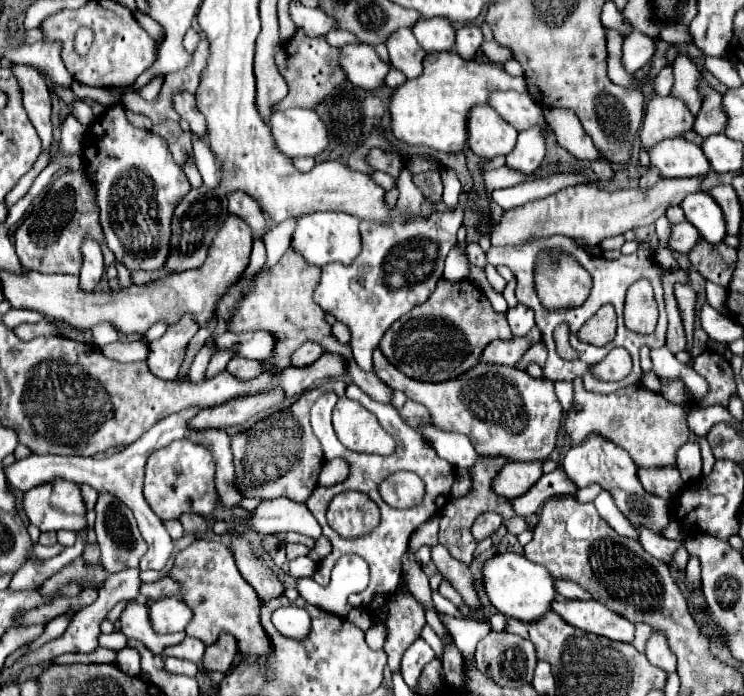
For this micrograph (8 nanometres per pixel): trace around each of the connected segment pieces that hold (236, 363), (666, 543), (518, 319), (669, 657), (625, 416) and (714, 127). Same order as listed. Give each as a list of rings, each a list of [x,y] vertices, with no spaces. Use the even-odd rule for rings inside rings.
[[[233,358],[233,360],[229,360],[229,364],[227,364],[225,370],[227,370],[231,376],[235,376],[237,380],[251,380],[251,378],[255,378],[255,376],[261,372],[257,360],[255,360],[255,362],[243,362],[243,358]]]
[[[640,528],[639,541],[647,552],[666,564],[668,564],[683,543],[683,541],[667,540],[658,537],[648,528]]]
[[[515,306],[507,312],[507,318],[509,318],[509,326],[513,330],[515,336],[525,336],[533,326],[535,326],[535,320],[533,320],[533,314],[531,314],[531,308],[527,306]]]
[[[653,632],[653,636],[651,636],[649,642],[647,642],[645,656],[647,656],[655,666],[659,666],[661,670],[665,670],[665,672],[669,672],[669,674],[675,672],[675,668],[677,668],[677,658],[675,658],[675,654],[671,654],[671,650],[669,650],[665,638],[659,636],[659,634],[655,634],[655,632]]]
[[[575,380],[573,406],[565,414],[563,426],[571,438],[571,446],[585,442],[591,434],[597,434],[623,450],[635,460],[637,466],[645,468],[665,468],[677,466],[677,450],[689,440],[689,426],[685,418],[685,408],[669,402],[663,394],[655,394],[643,386],[629,386],[625,390],[613,392],[609,396],[591,394],[583,390],[583,382]]]
[[[707,82],[699,84],[699,92],[703,96],[703,108],[695,120],[695,132],[701,136],[721,134],[727,126],[727,116],[723,112],[723,98],[717,90],[713,90]]]

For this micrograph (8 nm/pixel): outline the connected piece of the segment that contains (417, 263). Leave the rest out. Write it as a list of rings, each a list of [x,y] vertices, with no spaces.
[[[461,202],[455,212],[435,212],[427,222],[391,222],[391,226],[375,226],[373,222],[361,222],[359,228],[363,234],[363,250],[359,258],[355,258],[351,266],[343,266],[337,262],[323,266],[323,276],[315,288],[313,298],[327,314],[333,314],[339,322],[349,326],[353,358],[361,370],[373,372],[371,354],[375,346],[379,346],[379,340],[383,338],[387,328],[403,314],[411,312],[417,304],[423,304],[435,292],[437,282],[443,278],[443,264],[447,252],[457,244],[457,230],[463,222],[465,208],[467,204]]]

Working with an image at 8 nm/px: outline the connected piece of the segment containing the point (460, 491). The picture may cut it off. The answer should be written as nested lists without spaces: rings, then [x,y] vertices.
[[[457,470],[457,472],[455,472],[455,482],[453,482],[453,486],[451,486],[451,496],[453,496],[453,498],[465,496],[469,488],[471,488],[469,472],[467,472],[467,470]]]

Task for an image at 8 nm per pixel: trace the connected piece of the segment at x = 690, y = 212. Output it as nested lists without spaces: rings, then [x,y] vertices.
[[[695,192],[681,202],[687,220],[697,226],[701,236],[711,244],[721,244],[727,236],[725,218],[719,204],[707,192]]]

